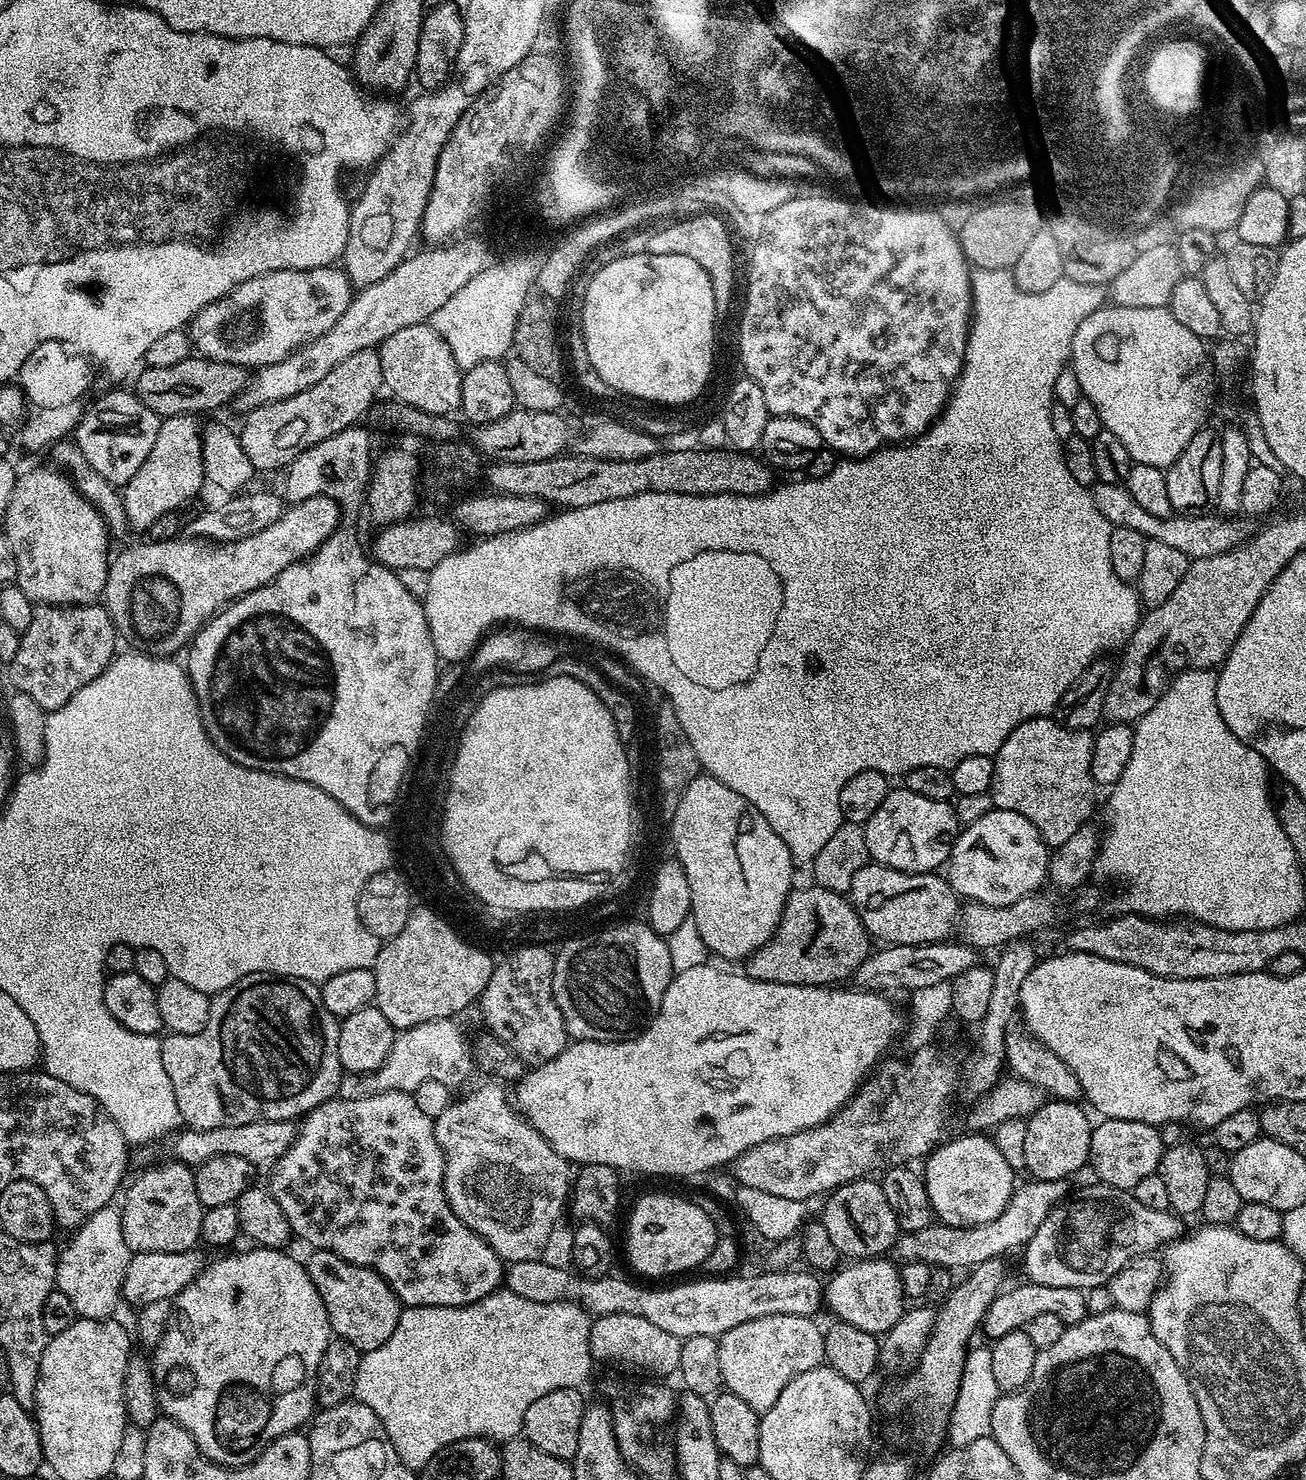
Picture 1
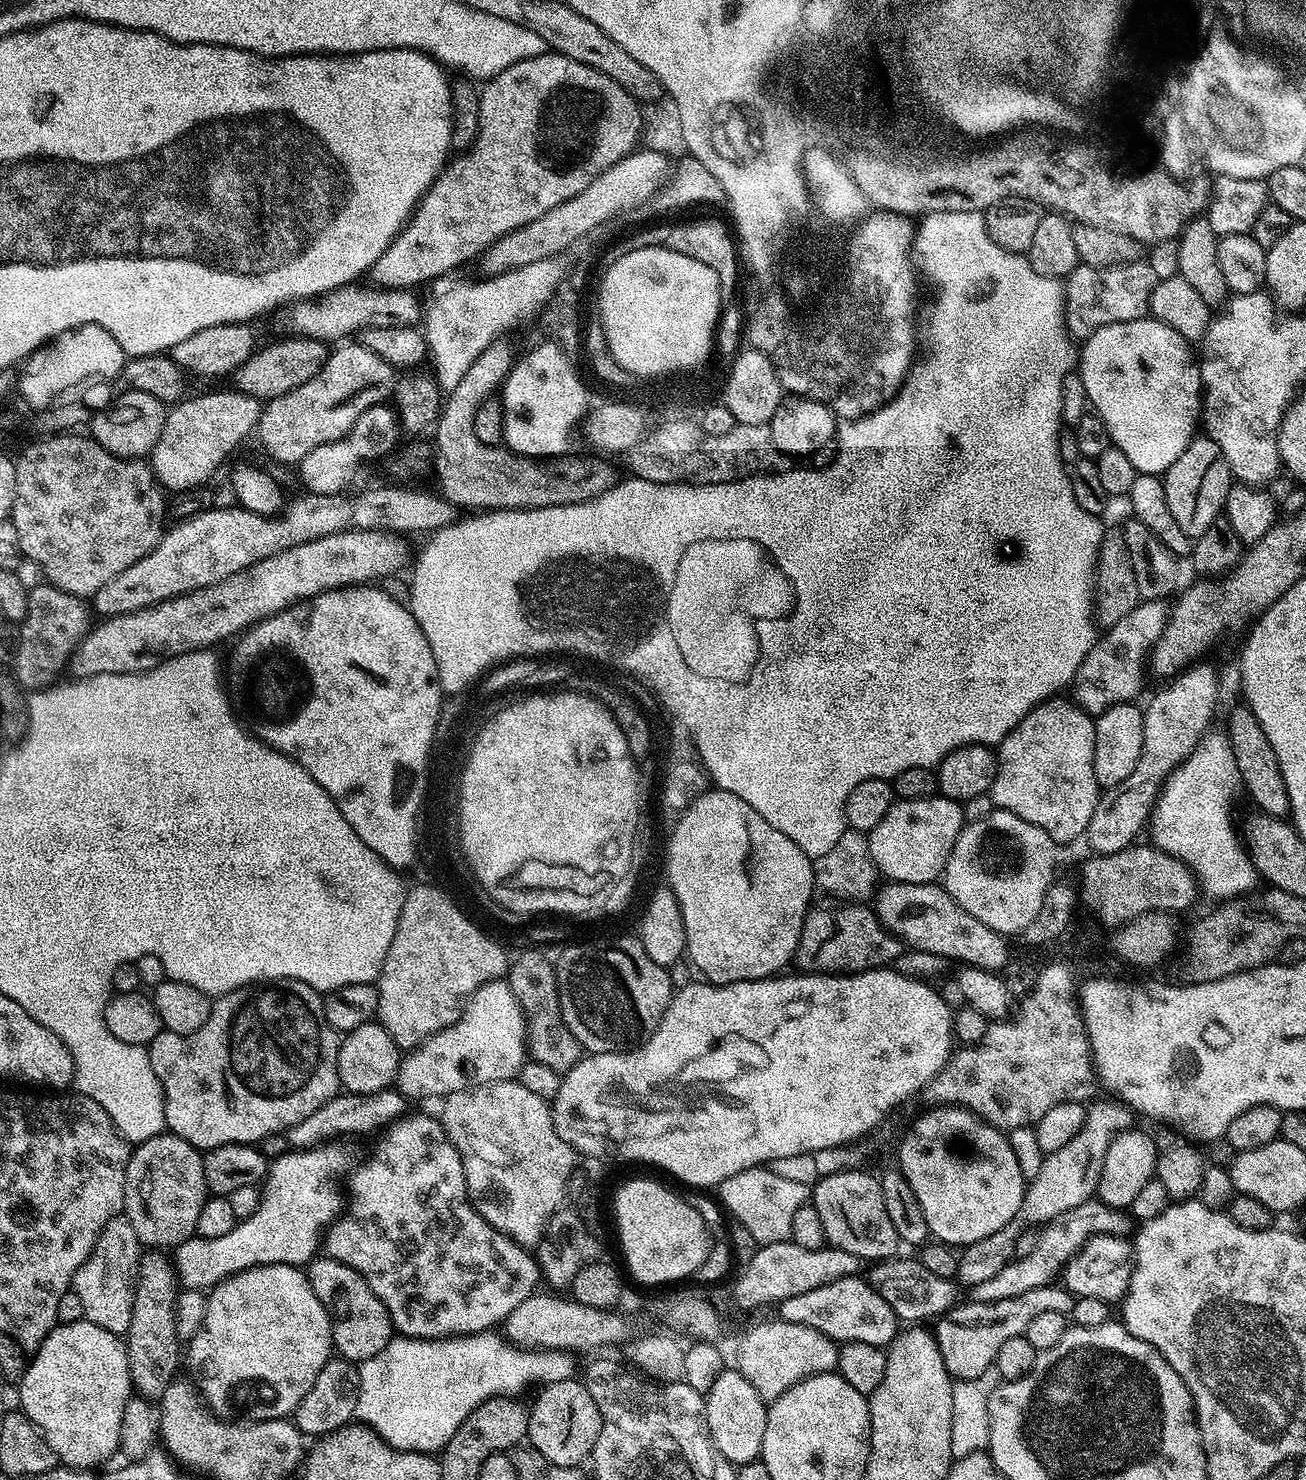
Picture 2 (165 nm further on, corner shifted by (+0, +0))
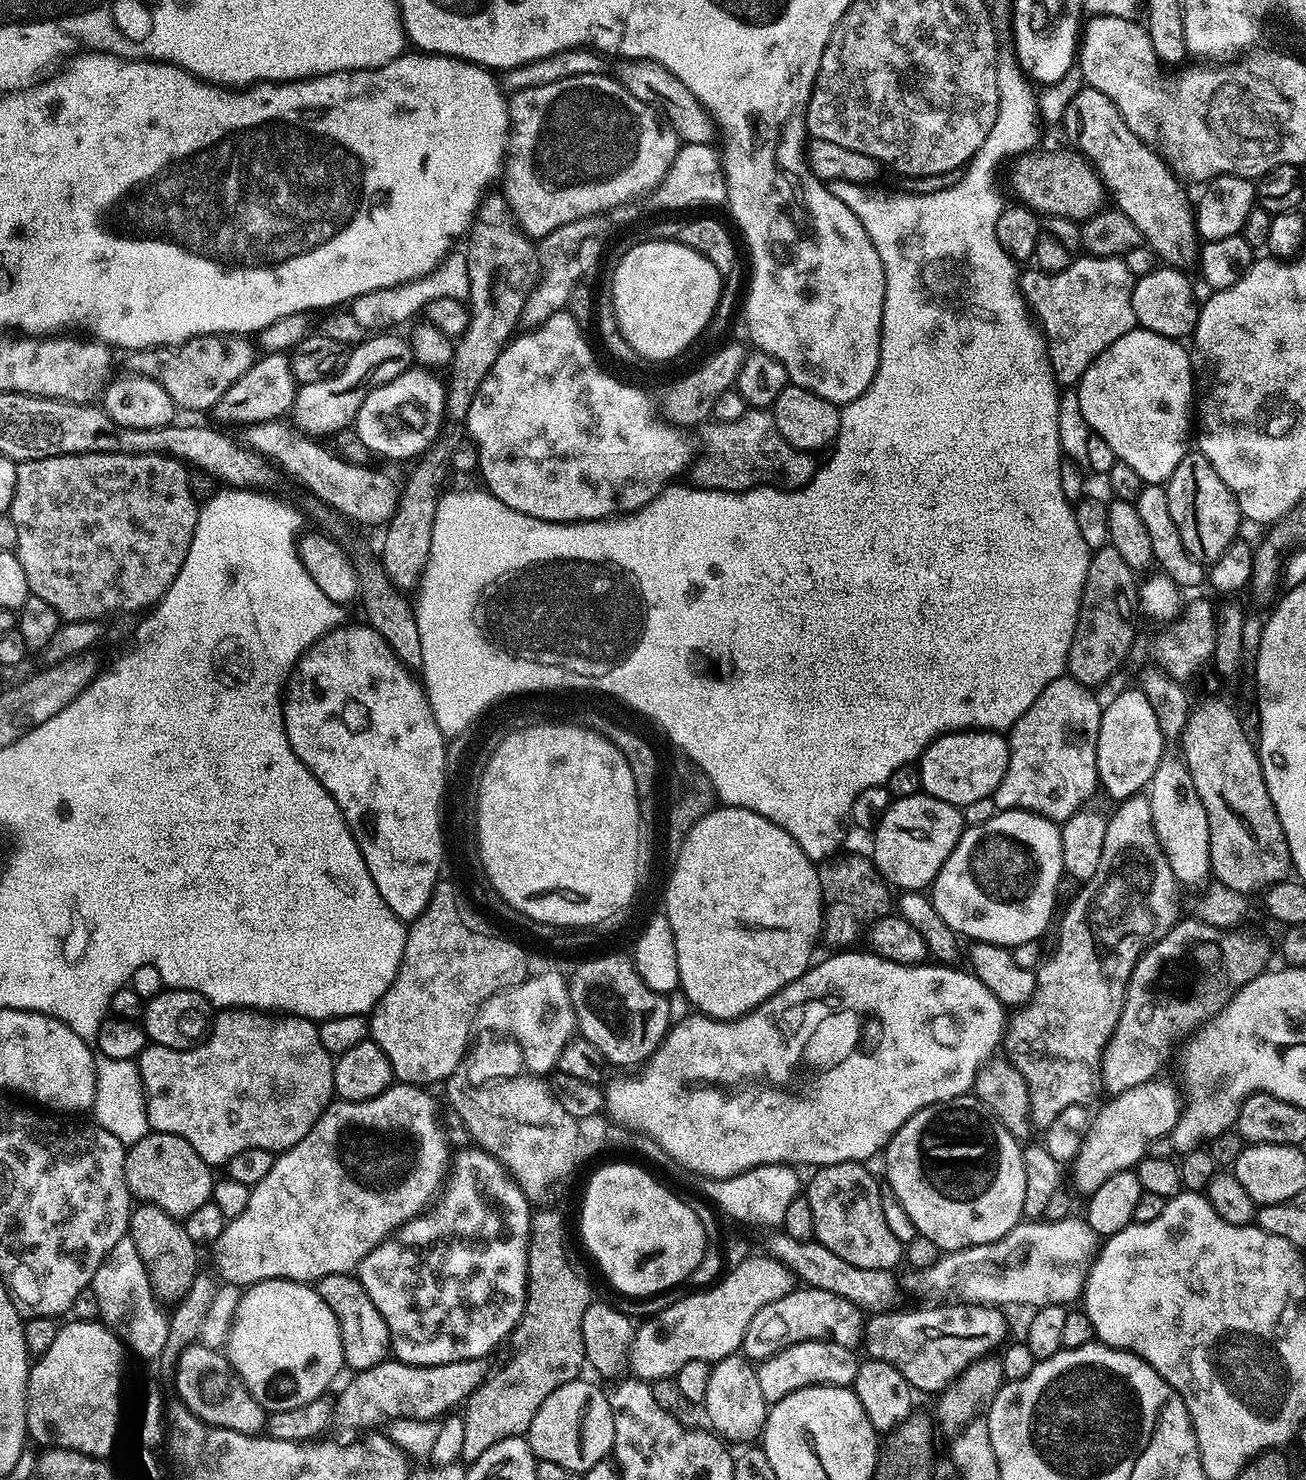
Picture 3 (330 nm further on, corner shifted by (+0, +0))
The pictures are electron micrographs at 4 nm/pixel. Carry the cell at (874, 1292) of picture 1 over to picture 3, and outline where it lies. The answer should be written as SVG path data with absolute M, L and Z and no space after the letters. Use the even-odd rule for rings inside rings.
M797 1286L790 1294L778 1298L778 1302L762 1306L762 1310L758 1310L754 1318L750 1318L742 1352L749 1360L759 1362L778 1354L778 1350L786 1346L811 1340L834 1342L838 1346L856 1350L861 1347L865 1323L865 1313L854 1307L846 1298L830 1294L830 1290Z

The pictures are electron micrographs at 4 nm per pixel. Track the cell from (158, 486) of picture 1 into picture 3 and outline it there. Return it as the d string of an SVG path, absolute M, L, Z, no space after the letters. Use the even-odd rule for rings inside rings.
M269 352L261 355L254 364L215 404L214 414L224 424L265 424L267 420L278 420L287 417L292 411L292 403L296 401L298 385L292 373L291 359L283 352Z

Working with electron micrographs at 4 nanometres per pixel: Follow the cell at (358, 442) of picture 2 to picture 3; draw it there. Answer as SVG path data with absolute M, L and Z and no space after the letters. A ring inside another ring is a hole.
M413 366L407 372L398 374L390 382L378 386L378 390L366 394L366 402L358 410L354 427L358 438L362 440L363 445L368 446L377 456L385 456L388 460L408 460L419 458L436 441L436 436L440 429L444 427L444 390L445 381L440 380L435 371L425 370L420 366Z

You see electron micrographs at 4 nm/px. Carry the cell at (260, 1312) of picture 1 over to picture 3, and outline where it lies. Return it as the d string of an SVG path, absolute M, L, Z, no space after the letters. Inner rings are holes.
M263 1280L243 1289L238 1302L238 1310L232 1319L232 1329L228 1335L228 1343L226 1345L226 1355L232 1364L232 1368L250 1390L252 1397L263 1406L265 1413L268 1414L283 1414L294 1410L298 1406L306 1406L306 1402L314 1402L318 1397L325 1395L329 1391L327 1388L335 1382L340 1368L343 1369L345 1367L342 1334L338 1326L338 1318L334 1318L334 1310L330 1310L330 1306L326 1306L323 1298L316 1293L315 1287L298 1280Z

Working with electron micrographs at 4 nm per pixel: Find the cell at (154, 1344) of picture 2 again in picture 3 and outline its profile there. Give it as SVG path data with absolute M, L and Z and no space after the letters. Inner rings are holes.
M141 1203L132 1209L132 1217L128 1219L127 1235L138 1250L138 1258L142 1258L146 1266L148 1287L152 1289L153 1296L161 1302L179 1302L186 1290L190 1290L198 1275L198 1246L190 1238L190 1234L186 1234L183 1223L177 1217L166 1214L166 1210L158 1206Z

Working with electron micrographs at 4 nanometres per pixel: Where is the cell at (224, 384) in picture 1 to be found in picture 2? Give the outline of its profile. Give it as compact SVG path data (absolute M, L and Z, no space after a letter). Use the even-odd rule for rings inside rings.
M293 334L285 340L276 340L265 348L264 345L259 347L249 360L242 362L242 366L234 374L235 385L239 391L249 392L262 402L290 394L290 390L302 386L302 382L310 382L314 374L324 369L329 351L329 345L325 341L309 336Z

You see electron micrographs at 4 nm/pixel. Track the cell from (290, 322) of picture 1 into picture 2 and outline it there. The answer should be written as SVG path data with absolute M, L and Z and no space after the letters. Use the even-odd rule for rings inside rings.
M346 284L343 288L297 303L291 311L293 322L300 327L297 328L299 335L325 342L340 342L355 337L363 328L414 328L421 323L422 300L420 304L415 291L406 288L356 287L360 286Z

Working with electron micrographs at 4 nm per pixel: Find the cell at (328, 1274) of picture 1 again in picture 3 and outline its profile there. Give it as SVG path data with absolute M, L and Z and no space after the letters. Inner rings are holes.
M346 1272L330 1274L326 1278L315 1281L314 1287L316 1293L326 1302L326 1306L334 1310L334 1318L338 1318L344 1347L344 1362L349 1369L352 1367L353 1373L373 1368L389 1359L390 1345L386 1322L382 1314L378 1314L378 1306L370 1302L370 1294L366 1294L359 1278Z

